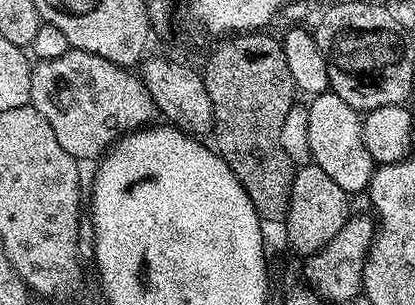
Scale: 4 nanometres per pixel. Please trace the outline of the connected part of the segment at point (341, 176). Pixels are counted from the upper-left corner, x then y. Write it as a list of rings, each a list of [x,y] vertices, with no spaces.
[[[334,92],[314,95],[307,106],[309,112],[309,146],[311,148],[311,162],[321,168],[343,191],[349,196],[355,196],[368,189],[371,177],[375,175],[377,163],[369,156],[369,148],[365,148],[363,139],[363,118],[360,111],[354,110],[341,96]]]

